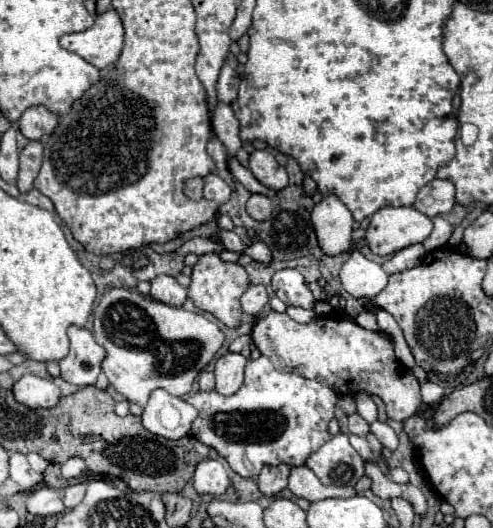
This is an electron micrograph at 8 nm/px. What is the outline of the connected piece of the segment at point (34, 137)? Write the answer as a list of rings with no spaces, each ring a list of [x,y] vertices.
[[[35,105],[35,107],[29,107],[21,119],[19,119],[19,131],[31,139],[31,141],[39,141],[47,135],[53,133],[53,129],[57,127],[59,123],[59,115],[57,113],[51,113],[47,107],[43,105]]]

